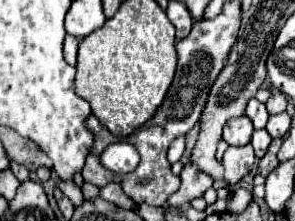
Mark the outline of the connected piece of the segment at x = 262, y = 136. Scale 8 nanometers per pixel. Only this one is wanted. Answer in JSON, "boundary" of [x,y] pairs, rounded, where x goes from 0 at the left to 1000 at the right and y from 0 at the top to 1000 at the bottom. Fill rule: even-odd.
{"boundary":[[[875,584],[875,593],[861,593],[847,647],[854,647],[861,683],[868,683],[868,710],[895,710],[895,701],[902,701],[915,638],[922,638],[922,620],[908,611],[902,584]]]}

